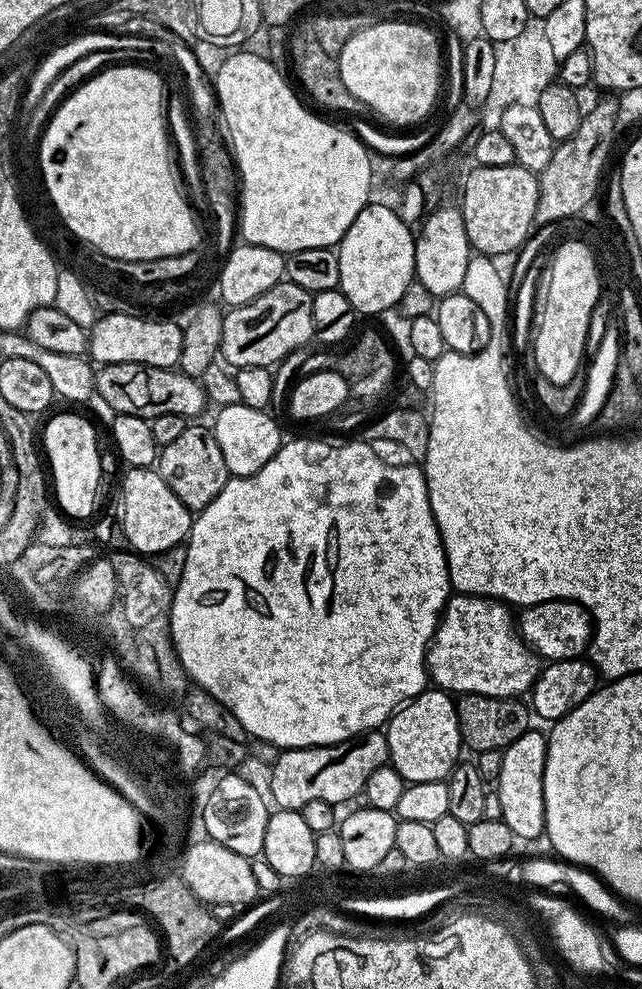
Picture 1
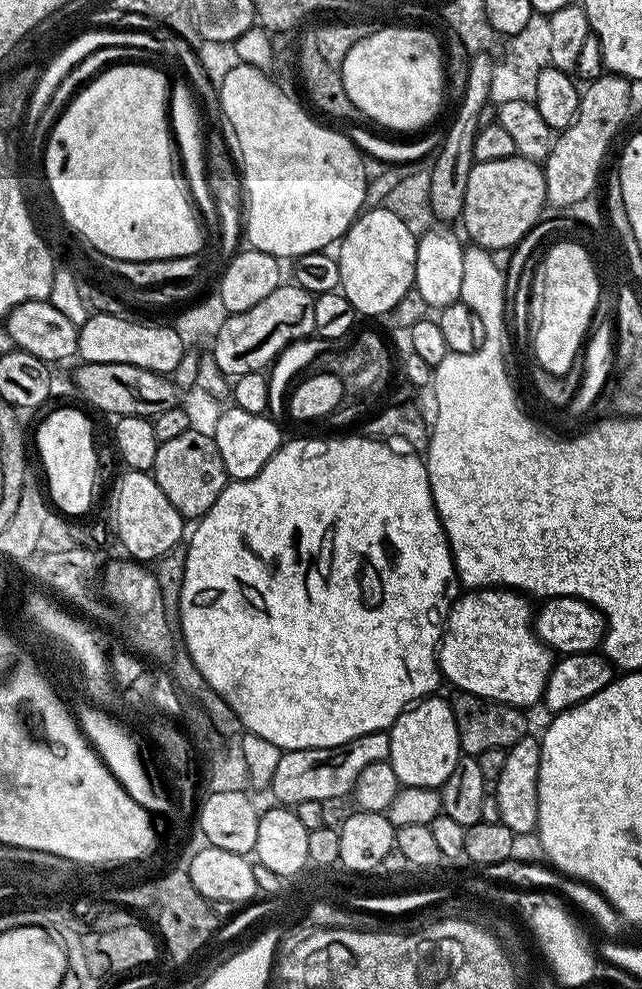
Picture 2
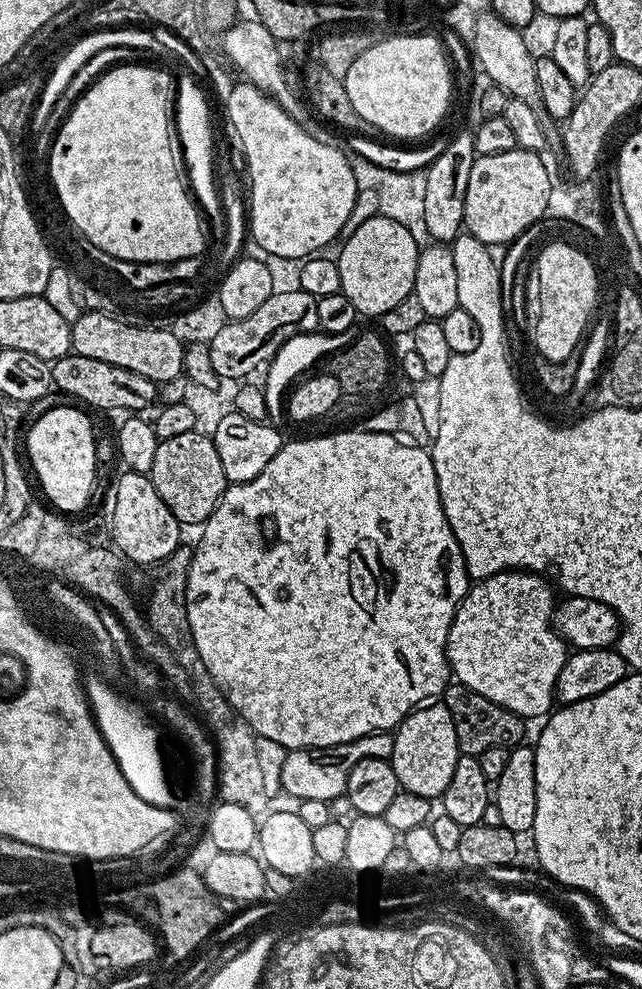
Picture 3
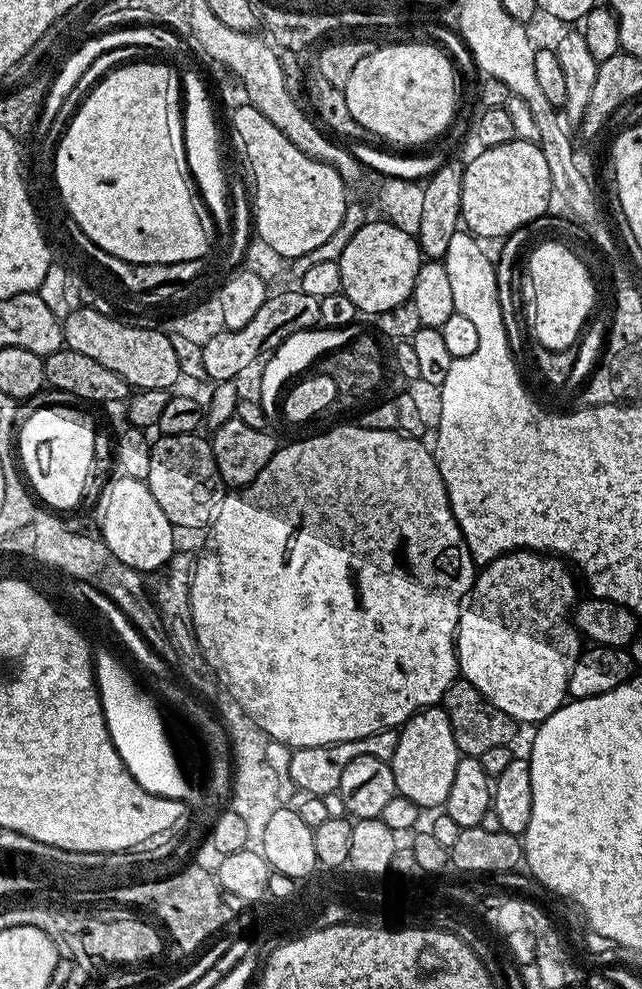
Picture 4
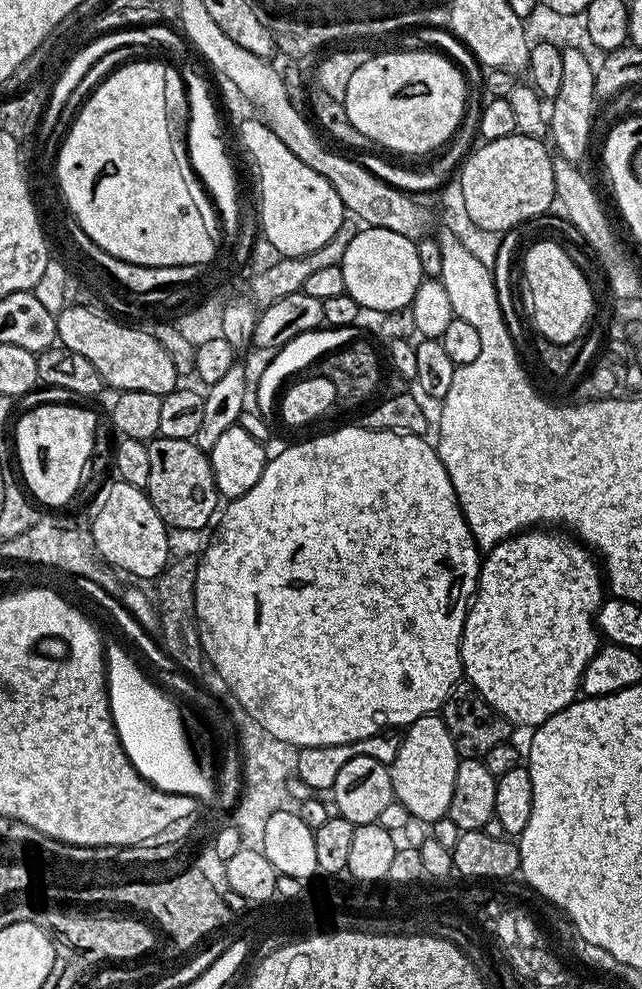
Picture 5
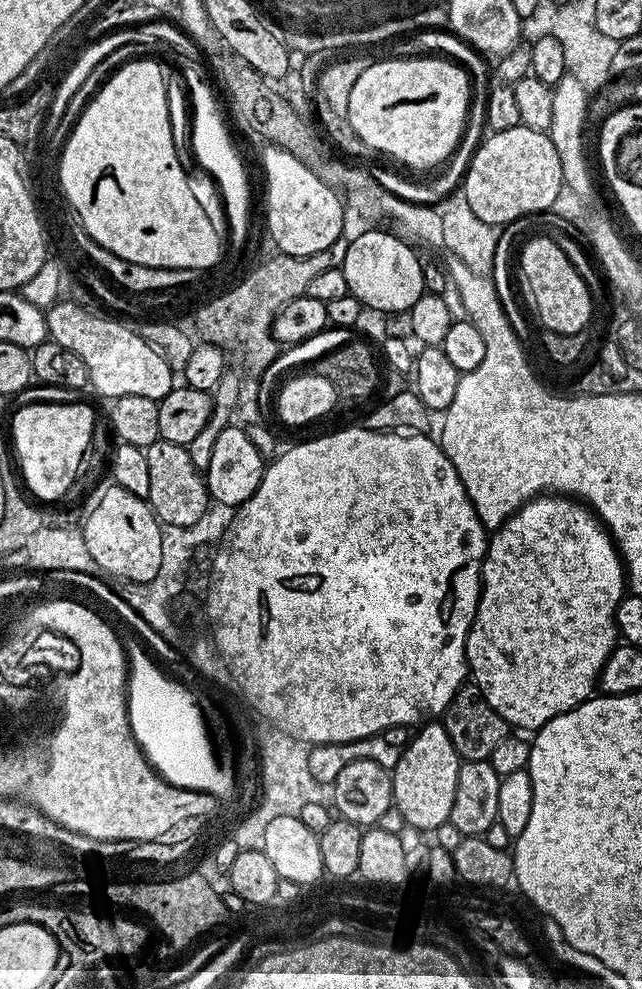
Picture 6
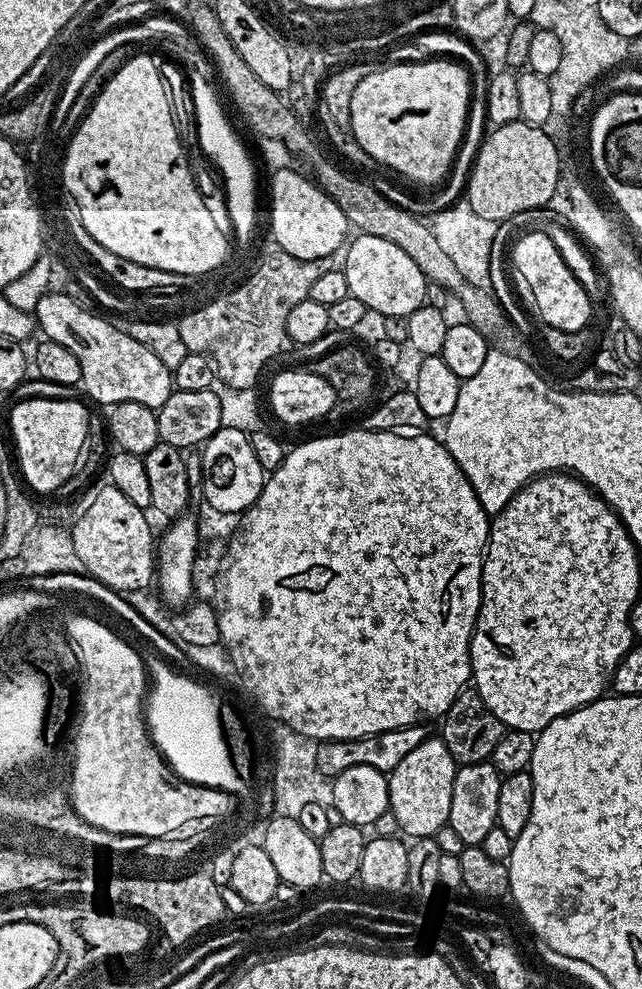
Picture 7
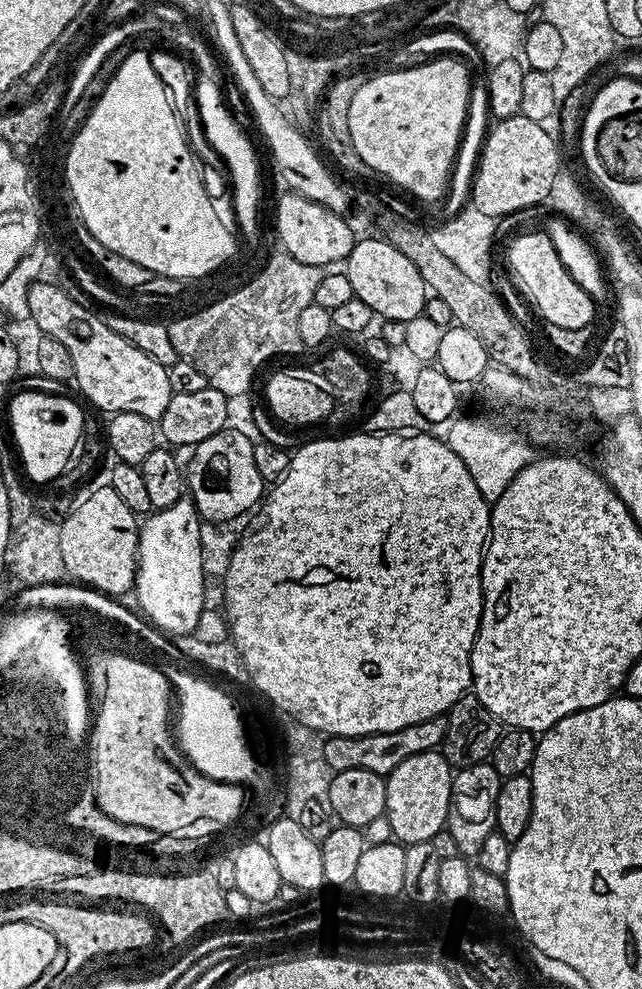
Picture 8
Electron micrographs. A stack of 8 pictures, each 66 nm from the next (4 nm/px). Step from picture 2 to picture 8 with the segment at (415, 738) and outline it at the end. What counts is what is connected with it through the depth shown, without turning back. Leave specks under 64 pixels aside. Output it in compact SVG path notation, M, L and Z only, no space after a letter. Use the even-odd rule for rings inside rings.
M433 750L406 758L402 766L387 776L384 811L392 827L392 835L399 843L405 846L426 843L432 841L434 834L445 831L453 775L454 769L446 762L443 751Z

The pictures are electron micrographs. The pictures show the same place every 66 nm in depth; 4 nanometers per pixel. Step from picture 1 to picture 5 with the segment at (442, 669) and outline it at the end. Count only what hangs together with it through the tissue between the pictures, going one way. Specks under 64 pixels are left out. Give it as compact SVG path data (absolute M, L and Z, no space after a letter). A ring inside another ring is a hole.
M525 530L517 536L511 536L509 540L503 540L498 546L487 549L480 566L480 579L476 581L476 590L468 605L468 616L464 620L464 629L460 635L460 666L467 683L474 685L482 694L482 698L486 698L486 702L490 702L490 706L494 706L494 710L502 713L513 725L545 724L551 716L569 708L577 699L580 679L586 670L586 664L602 646L602 637L596 630L596 612L605 598L606 580L597 557L579 539L563 531Z

